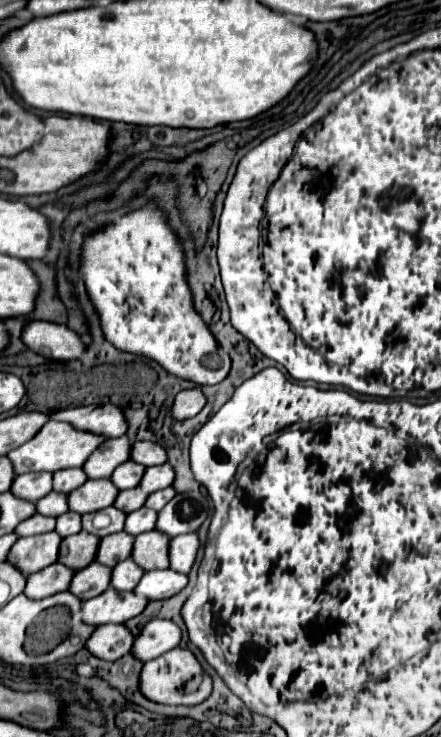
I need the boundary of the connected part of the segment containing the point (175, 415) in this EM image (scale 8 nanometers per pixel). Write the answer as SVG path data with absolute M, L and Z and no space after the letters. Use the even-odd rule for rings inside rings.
M193 388L193 390L181 390L175 396L175 402L171 406L171 418L173 420L193 418L203 406L205 406L205 396L201 394L201 390L197 390L197 388Z

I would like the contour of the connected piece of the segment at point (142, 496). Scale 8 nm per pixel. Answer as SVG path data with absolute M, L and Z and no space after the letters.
M131 488L131 490L121 490L119 494L117 494L117 498L115 498L115 502L113 502L113 506L115 508L119 508L119 510L123 510L125 514L129 514L129 512L135 512L135 510L139 510L141 506L143 506L143 502L147 500L147 492L143 492L141 488Z

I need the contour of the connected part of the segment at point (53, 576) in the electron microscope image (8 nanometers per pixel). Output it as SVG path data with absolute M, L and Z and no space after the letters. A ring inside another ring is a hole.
M55 562L31 576L27 576L27 584L25 584L25 590L23 594L25 596L31 596L35 600L41 600L41 598L47 598L47 596L53 596L57 592L65 592L71 578L73 578L73 570L69 570L67 566Z

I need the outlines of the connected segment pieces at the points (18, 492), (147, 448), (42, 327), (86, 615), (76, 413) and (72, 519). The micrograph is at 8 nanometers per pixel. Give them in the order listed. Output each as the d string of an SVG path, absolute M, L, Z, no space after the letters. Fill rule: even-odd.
M49 472L15 476L15 480L11 484L11 494L21 500L27 500L27 502L37 502L39 498L43 498L45 494L51 492L51 488L53 488L51 480L53 480L53 474L49 474Z
M133 442L131 444L131 452L129 452L129 460L143 464L143 466L157 466L167 462L167 454L159 444L153 442Z
M45 320L25 322L21 328L21 340L29 350L49 360L73 360L85 350L85 344L73 330Z
M113 588L83 602L81 620L89 626L99 624L123 624L135 618L147 606L147 598L133 592L115 592Z
M79 406L79 408L65 408L49 414L51 420L67 422L77 430L107 436L107 438L119 438L127 430L127 422L123 418L123 412L113 406Z
M65 512L63 516L57 518L57 526L55 526L55 532L65 538L65 536L71 536L71 534L77 534L81 530L81 516L75 514L75 512Z

